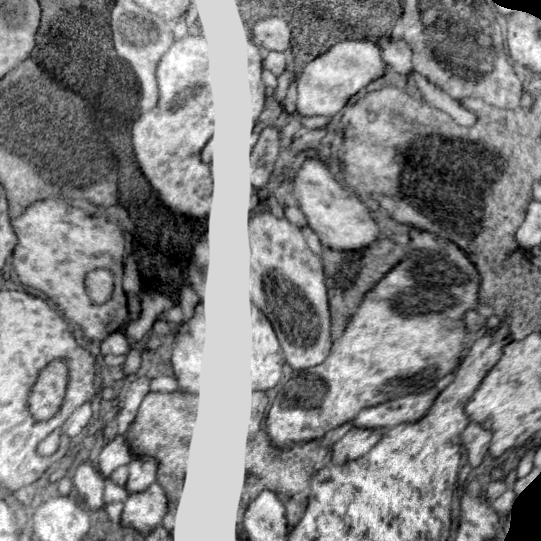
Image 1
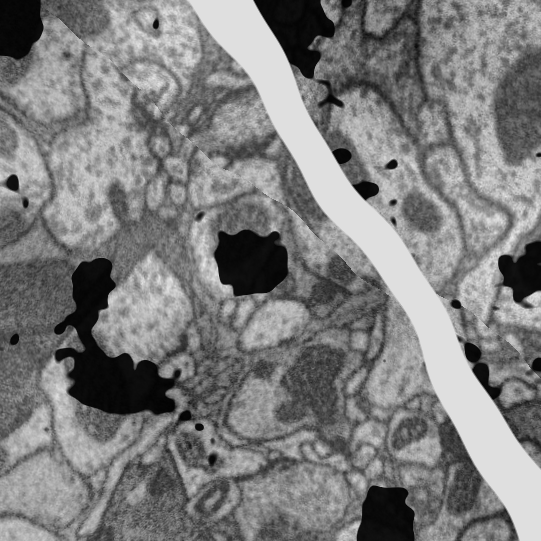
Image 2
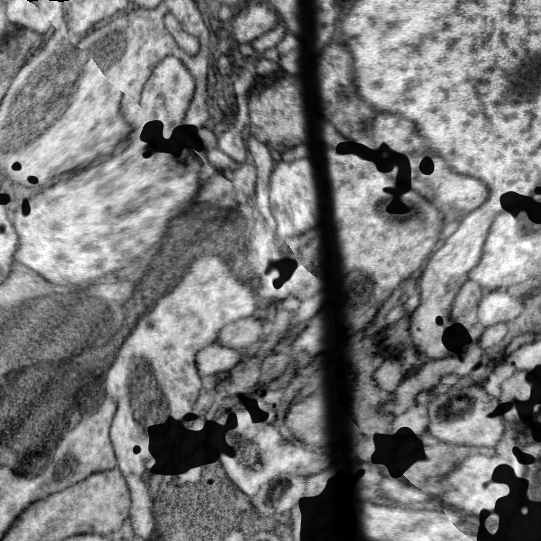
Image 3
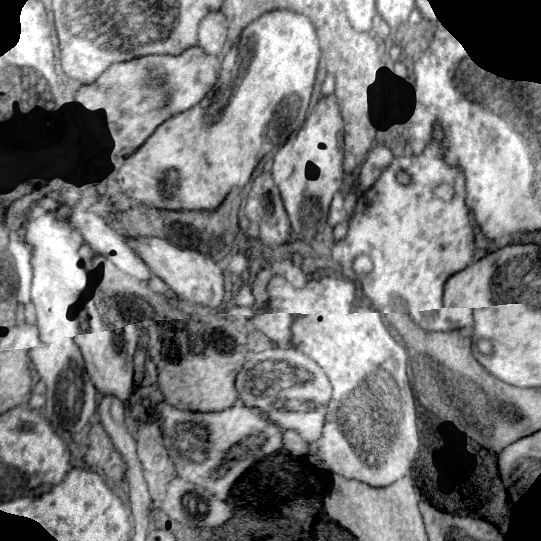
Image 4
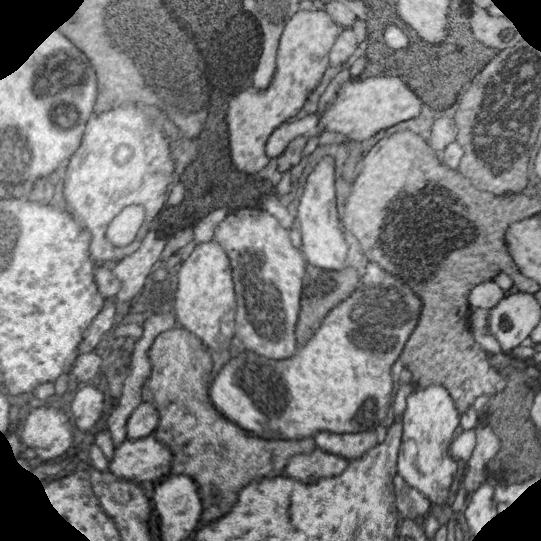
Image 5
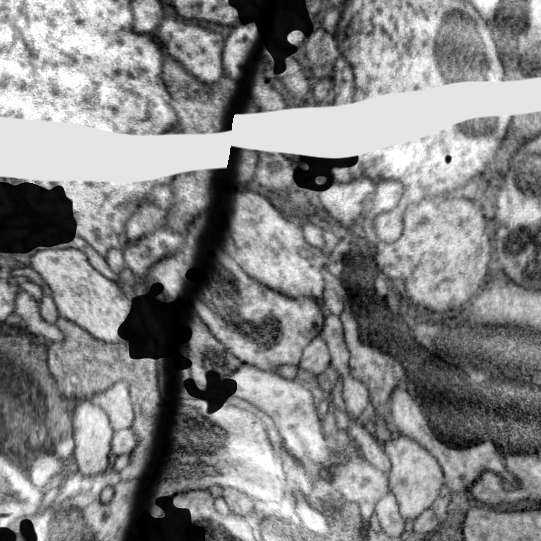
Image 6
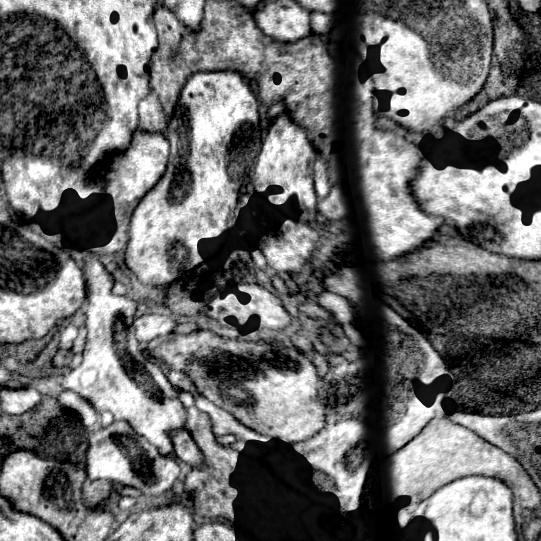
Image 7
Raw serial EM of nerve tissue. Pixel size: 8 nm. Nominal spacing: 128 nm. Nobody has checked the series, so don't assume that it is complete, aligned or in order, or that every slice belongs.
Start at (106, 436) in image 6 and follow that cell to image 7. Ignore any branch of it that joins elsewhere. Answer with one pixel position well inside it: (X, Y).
(113, 453)

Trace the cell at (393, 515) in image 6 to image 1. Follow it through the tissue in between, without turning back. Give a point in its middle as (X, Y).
(276, 63)

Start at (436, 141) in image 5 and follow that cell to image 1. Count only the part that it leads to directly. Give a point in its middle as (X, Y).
(396, 52)

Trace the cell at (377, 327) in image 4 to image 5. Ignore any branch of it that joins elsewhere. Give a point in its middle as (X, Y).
(302, 59)

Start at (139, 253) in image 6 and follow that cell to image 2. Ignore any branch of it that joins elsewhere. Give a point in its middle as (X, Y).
(482, 226)

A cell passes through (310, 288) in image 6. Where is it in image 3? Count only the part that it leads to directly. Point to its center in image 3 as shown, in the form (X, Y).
(298, 195)

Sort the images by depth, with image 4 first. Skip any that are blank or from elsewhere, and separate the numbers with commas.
4, 7, 2, 3, 1, 5, 6

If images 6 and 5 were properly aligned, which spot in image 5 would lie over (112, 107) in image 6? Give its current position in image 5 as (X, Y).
(305, 508)

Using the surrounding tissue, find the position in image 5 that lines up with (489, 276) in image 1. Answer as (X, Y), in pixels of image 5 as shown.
(411, 325)

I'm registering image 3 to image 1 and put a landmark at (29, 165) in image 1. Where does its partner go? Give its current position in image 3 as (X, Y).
(25, 307)

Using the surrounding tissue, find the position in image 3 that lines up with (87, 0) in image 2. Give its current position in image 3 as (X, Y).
(119, 23)

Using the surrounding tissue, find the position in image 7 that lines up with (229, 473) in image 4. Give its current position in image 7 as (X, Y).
(353, 486)

